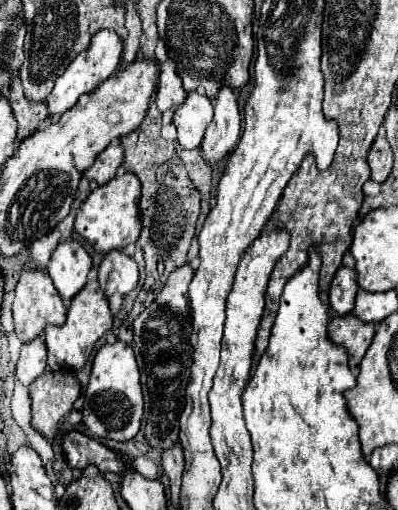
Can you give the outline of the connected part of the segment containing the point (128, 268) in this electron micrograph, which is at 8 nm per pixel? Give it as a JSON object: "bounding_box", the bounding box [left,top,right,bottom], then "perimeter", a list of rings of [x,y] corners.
{"bounding_box":[99,250,139,298],"perimeter":[[[113,250],[103,256],[99,264],[99,284],[107,298],[111,298],[113,294],[121,296],[129,294],[137,286],[137,282],[139,282],[139,272],[131,256],[119,250]]]}

